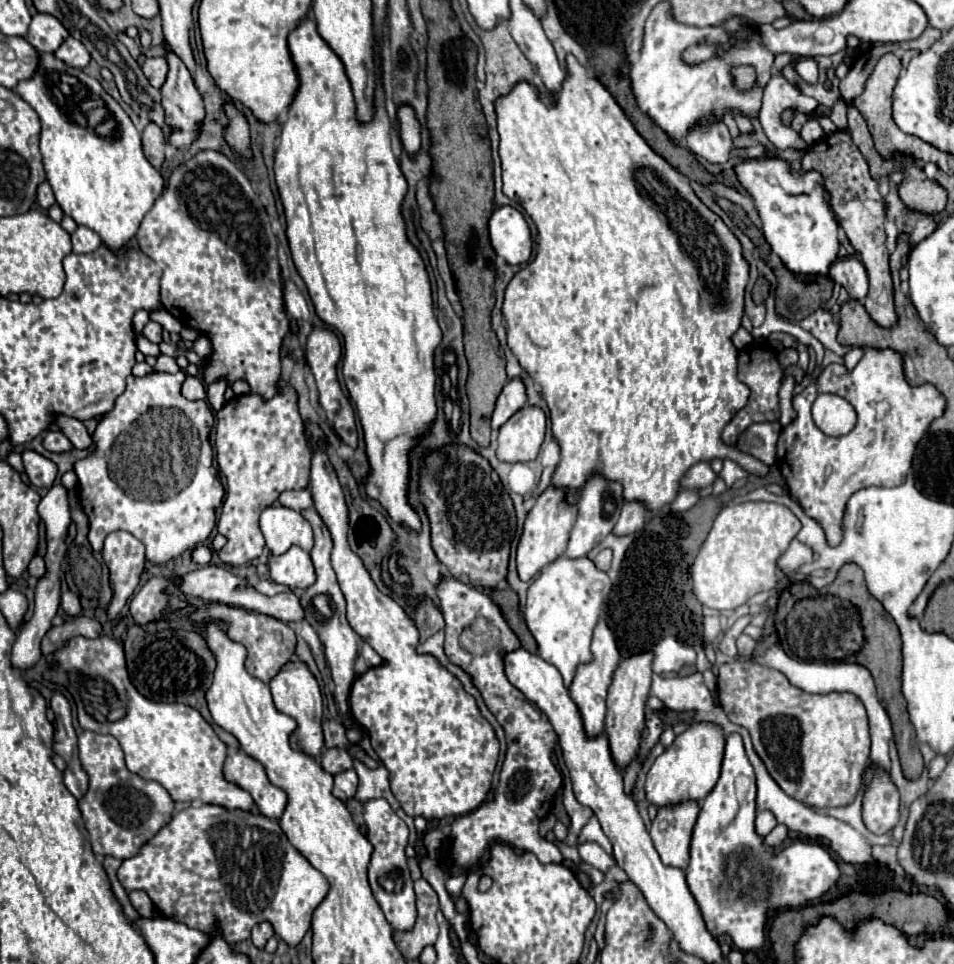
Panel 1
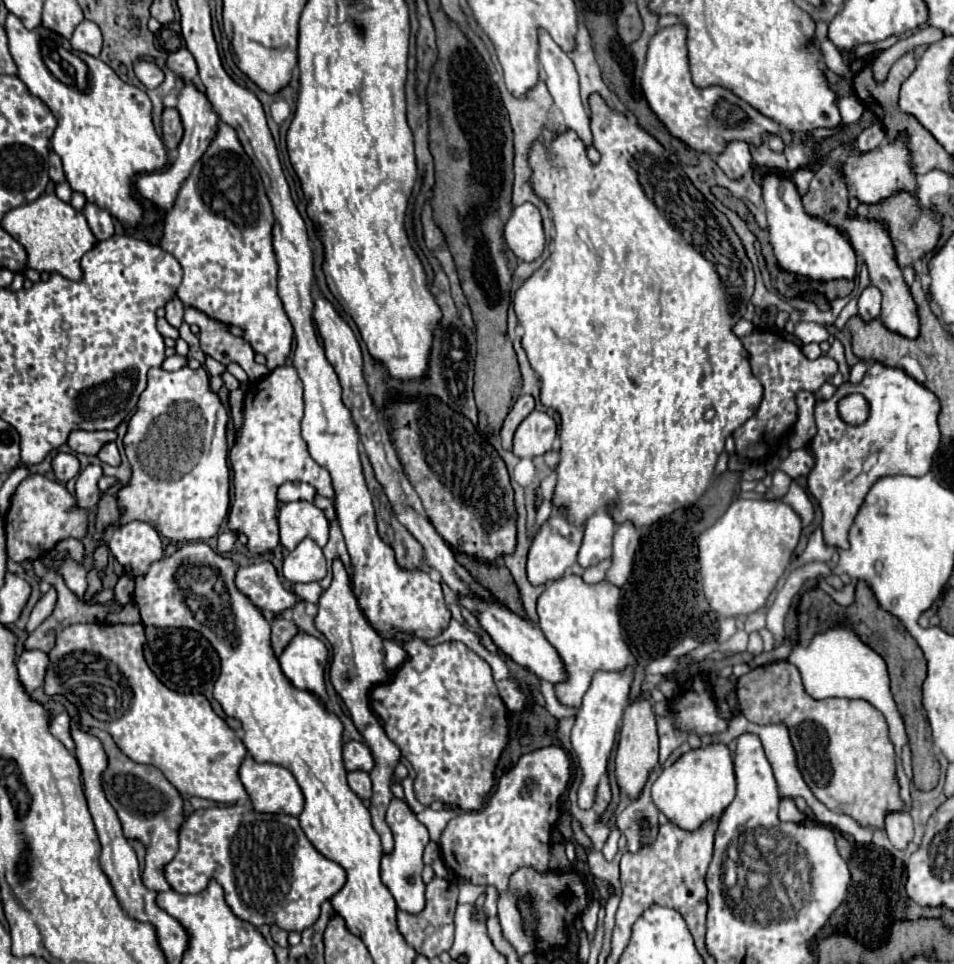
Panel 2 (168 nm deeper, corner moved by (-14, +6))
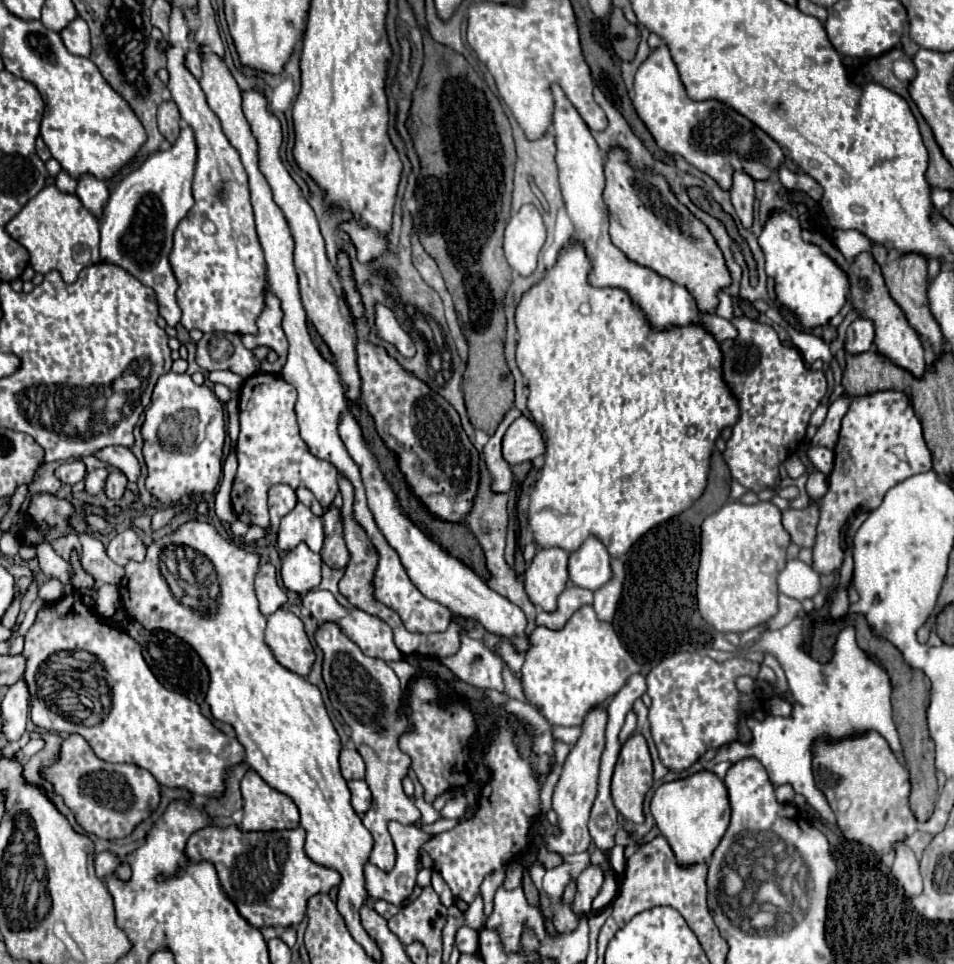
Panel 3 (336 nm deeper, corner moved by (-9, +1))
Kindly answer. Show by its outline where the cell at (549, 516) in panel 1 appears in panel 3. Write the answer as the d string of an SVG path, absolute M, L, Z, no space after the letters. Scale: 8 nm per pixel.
M538 549L524 573L524 589L536 607L552 613L568 583L568 553L562 549Z

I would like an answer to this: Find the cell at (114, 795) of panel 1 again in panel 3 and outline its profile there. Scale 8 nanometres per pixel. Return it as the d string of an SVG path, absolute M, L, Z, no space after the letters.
M68 735L60 745L58 761L42 769L42 777L54 785L66 807L74 813L80 827L102 839L118 839L132 833L132 829L150 817L160 803L158 781L138 765L116 765L94 755L86 739Z

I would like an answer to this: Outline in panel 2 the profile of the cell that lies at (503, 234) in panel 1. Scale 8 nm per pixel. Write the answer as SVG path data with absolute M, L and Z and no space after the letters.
M533 204L513 208L513 214L505 224L505 240L513 254L523 262L533 262L543 254L543 224L541 214Z

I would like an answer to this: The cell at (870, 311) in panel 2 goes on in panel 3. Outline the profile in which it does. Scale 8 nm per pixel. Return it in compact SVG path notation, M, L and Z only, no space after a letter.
M856 319L848 327L844 351L848 355L852 355L852 357L854 355L862 355L862 353L872 349L872 341L874 341L874 327L872 327L870 319Z

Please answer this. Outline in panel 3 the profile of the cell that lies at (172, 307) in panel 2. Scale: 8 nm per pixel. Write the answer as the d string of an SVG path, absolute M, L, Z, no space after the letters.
M186 127L180 131L180 137L168 151L158 151L150 155L138 169L132 169L126 173L112 189L110 199L102 211L100 217L100 233L102 233L102 243L100 243L100 259L104 263L118 265L126 269L130 275L134 275L142 285L154 289L156 299L158 299L158 309L160 315L166 319L168 325L176 325L180 321L180 307L176 303L176 289L178 281L174 277L174 271L170 267L170 251L172 251L172 235L176 225L188 215L188 211L194 205L192 197L192 175L194 175L194 163L196 163L196 143L194 143L194 133Z

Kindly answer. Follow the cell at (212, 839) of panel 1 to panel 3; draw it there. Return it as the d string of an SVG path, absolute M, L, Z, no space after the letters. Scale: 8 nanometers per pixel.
M204 827L196 831L186 845L192 861L210 861L216 865L226 895L234 901L240 915L254 927L292 927L304 919L306 901L316 893L328 893L340 885L334 869L314 863L304 853L306 831L268 831L246 833L238 827Z

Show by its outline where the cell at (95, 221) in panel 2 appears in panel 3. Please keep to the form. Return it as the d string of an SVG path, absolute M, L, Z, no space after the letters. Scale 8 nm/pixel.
M82 175L78 179L76 195L100 219L102 207L106 205L106 199L110 197L110 191L108 191L108 185L102 179L96 179L94 175Z

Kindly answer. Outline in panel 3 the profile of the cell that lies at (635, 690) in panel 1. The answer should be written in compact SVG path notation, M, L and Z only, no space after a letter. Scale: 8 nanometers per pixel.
M634 733L620 751L614 777L612 799L618 813L632 823L644 823L644 797L652 787L652 759L646 739Z

